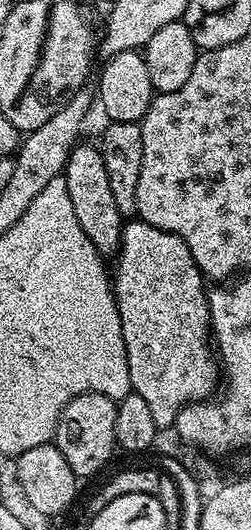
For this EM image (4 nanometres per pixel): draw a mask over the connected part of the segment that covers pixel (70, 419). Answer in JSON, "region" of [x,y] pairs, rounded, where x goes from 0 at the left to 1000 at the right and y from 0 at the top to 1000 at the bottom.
{"region":[[[323,743],[303,747],[239,777],[211,840],[239,845],[255,868],[271,868],[271,883],[343,906],[390,894],[462,857],[462,758],[410,743]]]}

